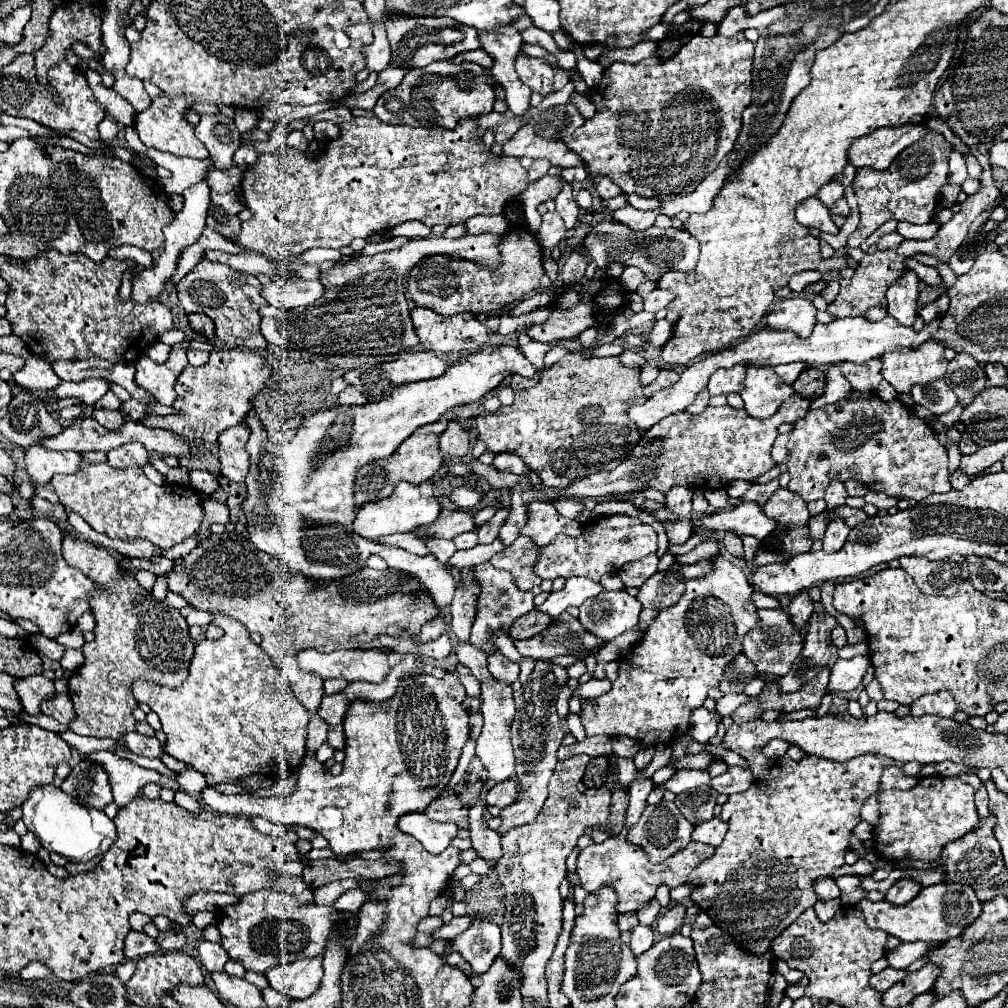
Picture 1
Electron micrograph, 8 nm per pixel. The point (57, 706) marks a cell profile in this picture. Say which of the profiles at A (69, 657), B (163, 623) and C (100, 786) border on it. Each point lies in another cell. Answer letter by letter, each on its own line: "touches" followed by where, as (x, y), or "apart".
A: apart
B: touches (72, 707)
C: apart

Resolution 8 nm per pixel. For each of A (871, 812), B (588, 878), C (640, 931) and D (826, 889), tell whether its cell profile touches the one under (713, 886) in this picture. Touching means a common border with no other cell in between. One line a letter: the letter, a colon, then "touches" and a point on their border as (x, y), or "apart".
A: touches (863, 805)
B: touches (698, 864)
C: apart
D: touches (816, 882)

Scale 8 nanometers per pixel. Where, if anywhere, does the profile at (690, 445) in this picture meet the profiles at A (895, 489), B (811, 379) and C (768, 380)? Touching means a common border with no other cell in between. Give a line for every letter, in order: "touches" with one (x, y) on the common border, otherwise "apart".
A: touches (771, 449)
B: touches (803, 395)
C: touches (770, 416)

